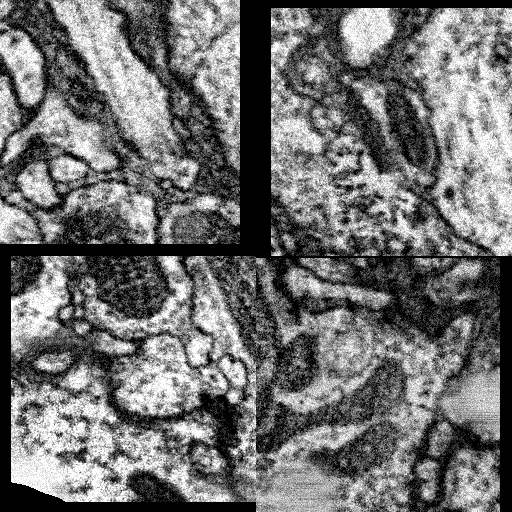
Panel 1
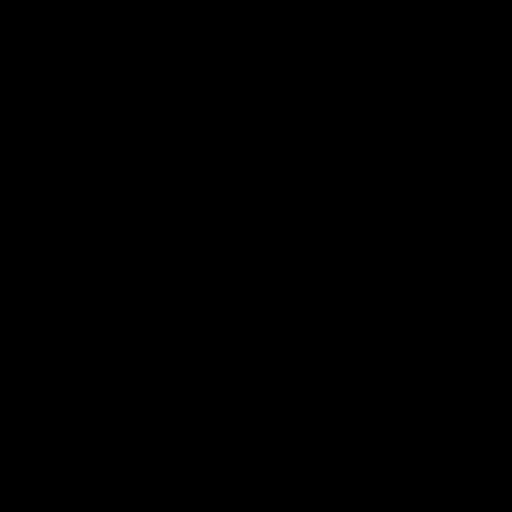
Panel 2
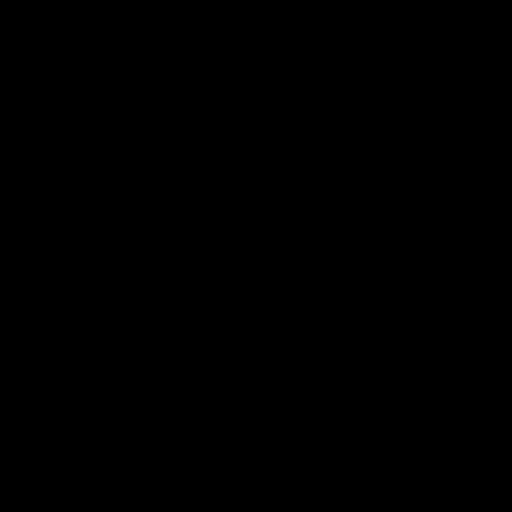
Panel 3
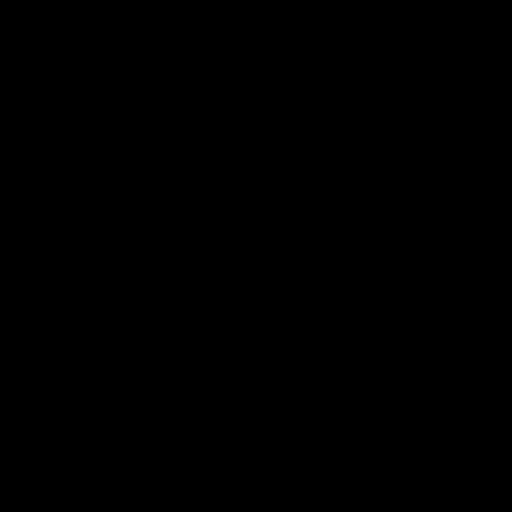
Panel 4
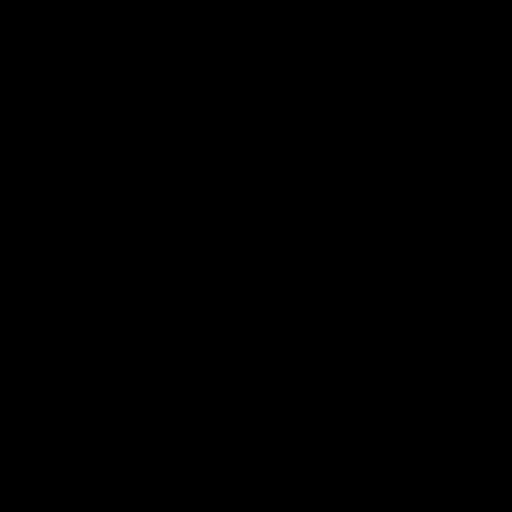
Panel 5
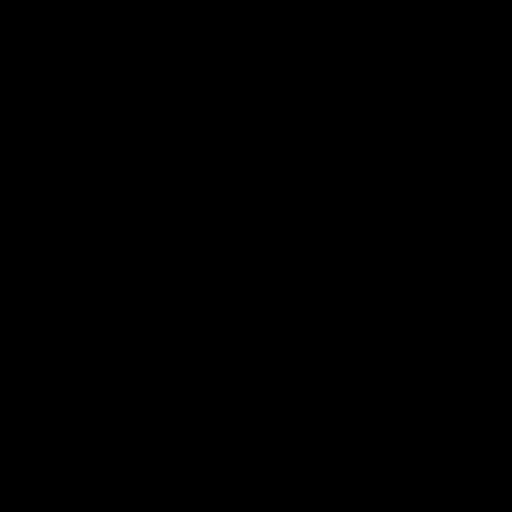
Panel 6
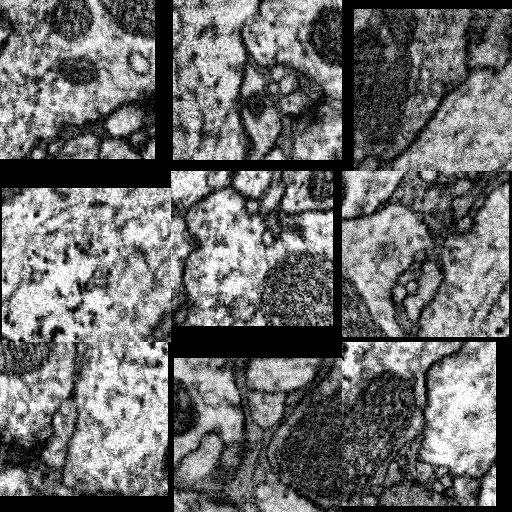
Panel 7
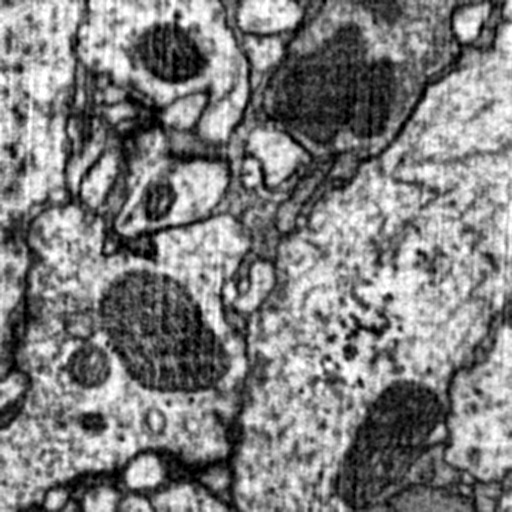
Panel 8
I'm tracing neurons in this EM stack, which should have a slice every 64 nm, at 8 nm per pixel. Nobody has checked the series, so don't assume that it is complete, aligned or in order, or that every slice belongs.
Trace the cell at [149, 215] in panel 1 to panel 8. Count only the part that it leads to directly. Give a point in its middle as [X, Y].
[162, 194]

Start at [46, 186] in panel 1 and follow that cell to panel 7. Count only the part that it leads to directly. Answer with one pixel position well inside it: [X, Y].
[200, 464]

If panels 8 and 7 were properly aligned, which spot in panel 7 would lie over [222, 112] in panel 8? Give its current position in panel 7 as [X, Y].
[224, 470]

